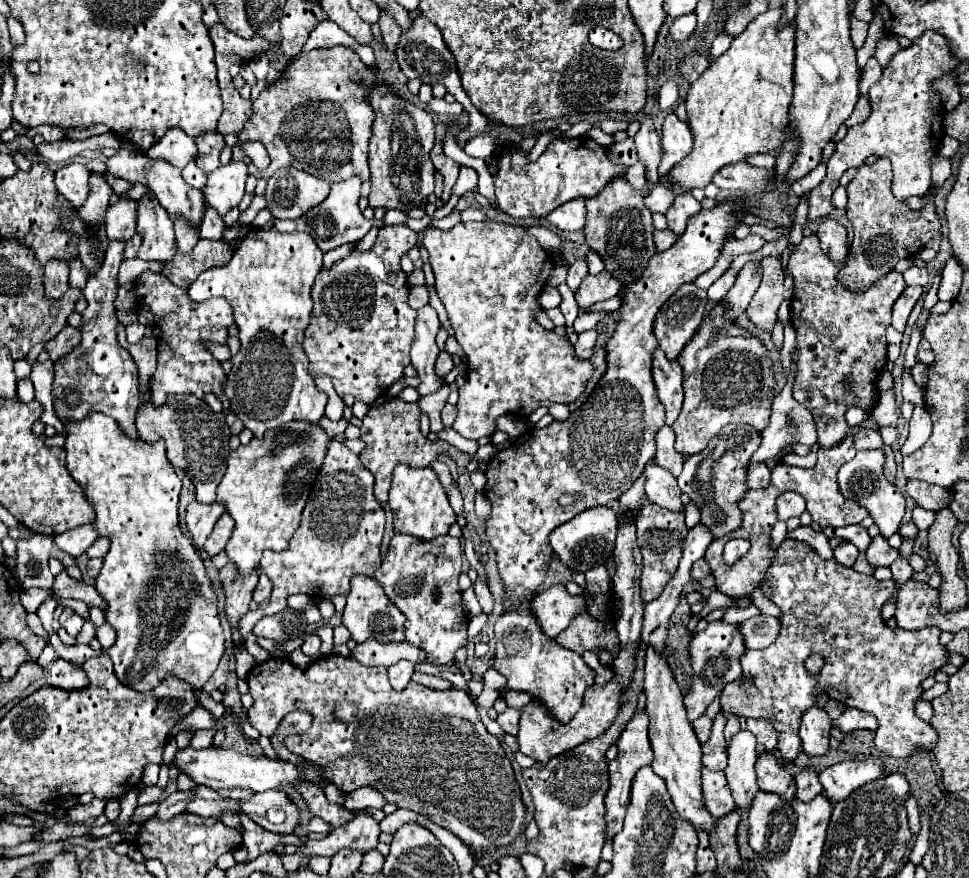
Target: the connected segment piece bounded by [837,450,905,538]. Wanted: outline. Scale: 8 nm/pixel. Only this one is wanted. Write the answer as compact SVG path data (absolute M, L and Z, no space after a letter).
M863 450L857 452L857 456L843 464L839 474L837 474L837 482L841 488L841 494L845 494L845 498L849 500L857 500L861 506L865 506L871 514L871 518L875 520L875 524L881 530L881 536L889 538L895 532L899 532L899 524L903 520L905 514L905 498L903 494L883 476L883 464L885 464L885 452L883 450Z

